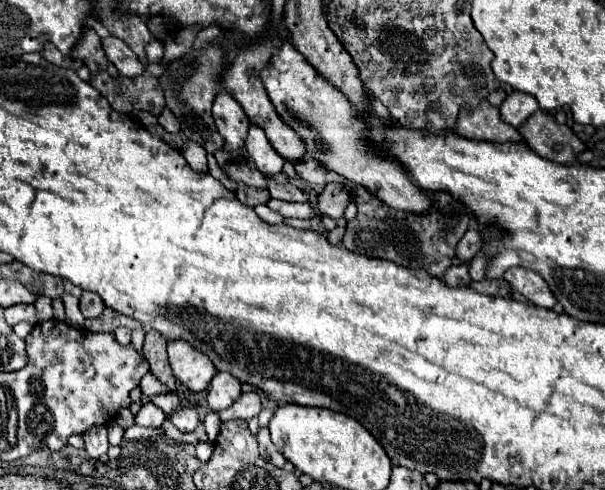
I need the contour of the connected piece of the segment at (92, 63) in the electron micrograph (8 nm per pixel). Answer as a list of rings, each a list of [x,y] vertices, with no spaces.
[[[85,29],[85,33],[83,33],[79,45],[75,45],[71,57],[81,59],[89,67],[91,73],[95,73],[95,71],[107,71],[113,77],[117,73],[117,69],[111,65],[111,61],[107,59],[107,55],[103,51],[99,35],[93,29]]]

